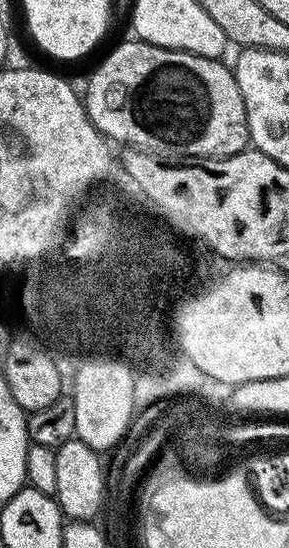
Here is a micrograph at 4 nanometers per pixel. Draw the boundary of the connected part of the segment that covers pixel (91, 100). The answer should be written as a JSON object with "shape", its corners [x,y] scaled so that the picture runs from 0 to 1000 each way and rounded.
{"shape":[[[457,75],[460,78],[419,78],[336,124],[308,144],[294,166],[287,159],[287,186],[294,203],[308,208],[308,219],[329,228],[329,235],[363,248],[367,255],[394,263],[436,261],[436,270],[471,272],[498,279],[526,279],[547,286],[599,286],[616,283],[626,294],[678,294],[689,290],[754,290],[758,286],[799,286],[813,279],[851,274],[865,266],[862,230],[855,228],[855,199],[841,184],[841,170],[827,170],[827,155],[813,148],[803,128],[775,122],[765,108],[720,108],[689,104],[675,97],[609,93],[574,86],[540,86],[519,78]]]}

